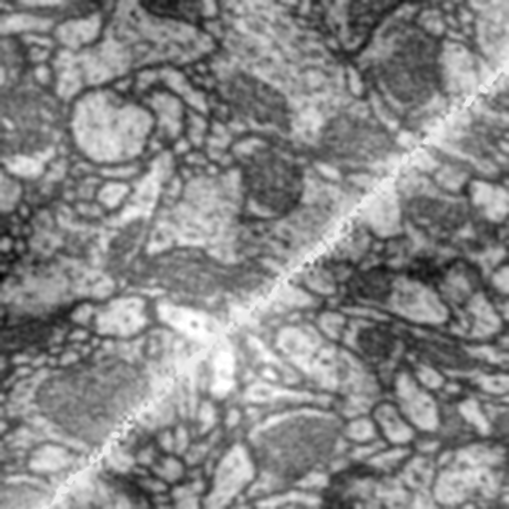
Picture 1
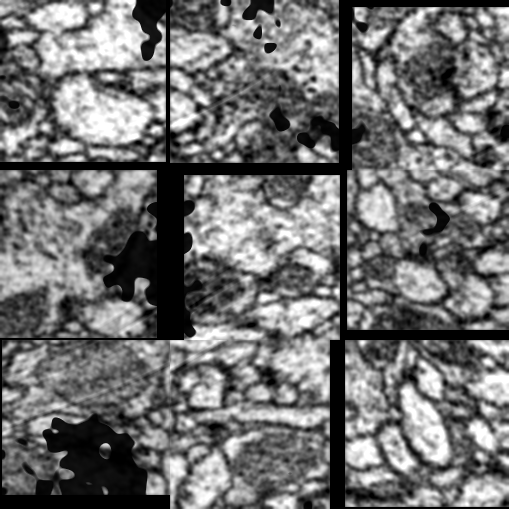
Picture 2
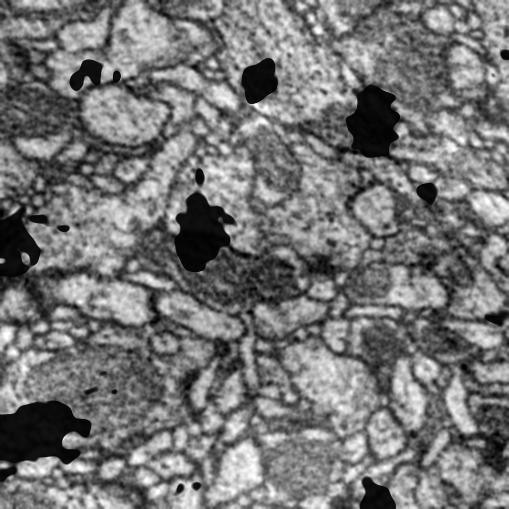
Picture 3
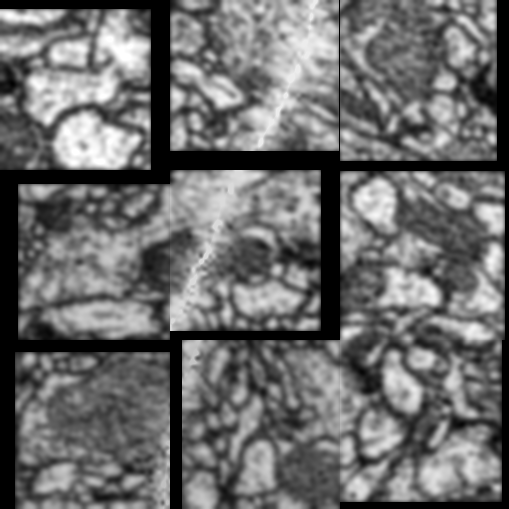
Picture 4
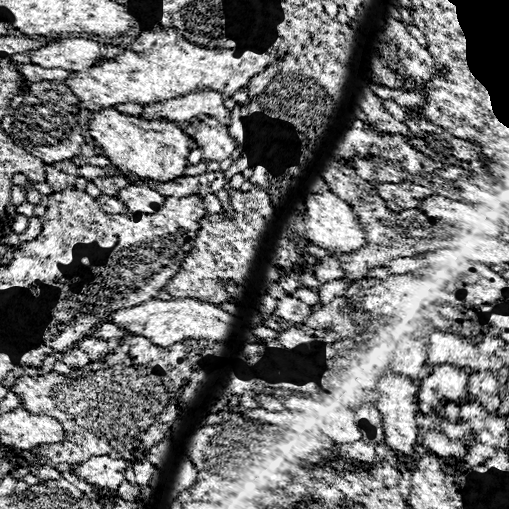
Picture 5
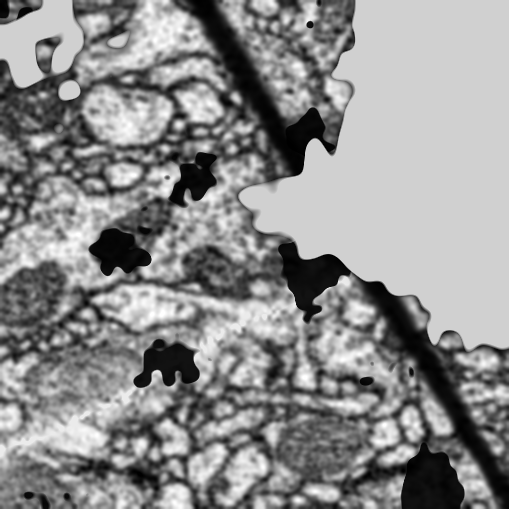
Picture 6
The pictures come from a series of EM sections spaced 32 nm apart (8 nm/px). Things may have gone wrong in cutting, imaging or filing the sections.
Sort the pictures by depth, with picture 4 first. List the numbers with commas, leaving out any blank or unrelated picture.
4, 3, 1, 2, 6, 5

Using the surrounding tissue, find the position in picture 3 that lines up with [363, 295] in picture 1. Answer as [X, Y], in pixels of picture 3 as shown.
[364, 293]

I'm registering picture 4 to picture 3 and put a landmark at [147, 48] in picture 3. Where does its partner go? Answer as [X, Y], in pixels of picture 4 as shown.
[127, 68]

